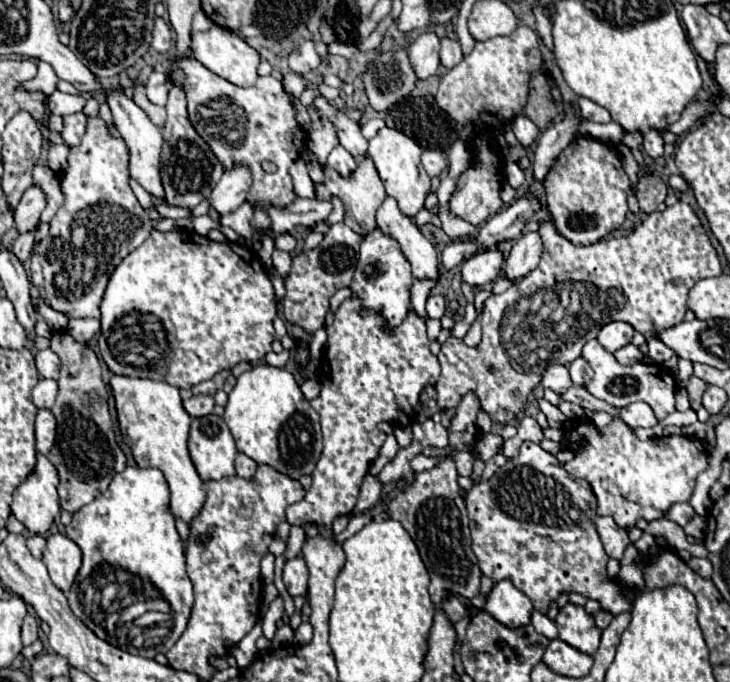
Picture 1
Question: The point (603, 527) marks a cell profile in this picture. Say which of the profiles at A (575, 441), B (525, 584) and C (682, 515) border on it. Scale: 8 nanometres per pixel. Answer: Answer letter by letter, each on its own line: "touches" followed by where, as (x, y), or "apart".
A: touches (613, 520)
B: touches (600, 538)
C: apart

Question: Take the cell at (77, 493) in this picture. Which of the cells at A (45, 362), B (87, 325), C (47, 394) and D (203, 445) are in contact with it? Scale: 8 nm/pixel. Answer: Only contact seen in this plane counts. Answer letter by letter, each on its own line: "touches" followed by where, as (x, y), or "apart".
A: touches (60, 361)
B: touches (74, 338)
C: touches (56, 394)
D: apart

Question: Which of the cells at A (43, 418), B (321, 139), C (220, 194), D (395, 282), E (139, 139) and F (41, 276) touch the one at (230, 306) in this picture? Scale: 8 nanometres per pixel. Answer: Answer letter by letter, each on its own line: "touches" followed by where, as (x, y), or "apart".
A: apart
B: apart
C: apart
D: apart
E: apart
F: touches (115, 267)

